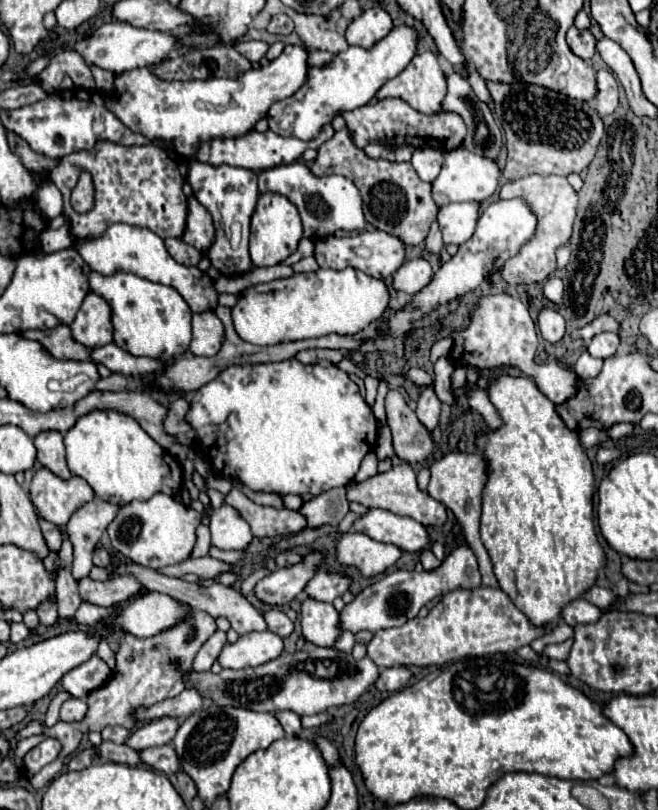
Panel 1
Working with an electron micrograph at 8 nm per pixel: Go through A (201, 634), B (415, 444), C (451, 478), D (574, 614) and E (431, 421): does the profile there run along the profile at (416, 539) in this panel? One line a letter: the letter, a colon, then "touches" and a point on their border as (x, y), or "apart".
A: apart
B: apart
C: apart
D: apart
E: apart

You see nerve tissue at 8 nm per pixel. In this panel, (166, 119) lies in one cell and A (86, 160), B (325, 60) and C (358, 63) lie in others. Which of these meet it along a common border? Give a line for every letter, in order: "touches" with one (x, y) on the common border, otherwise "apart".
A: touches (179, 153)
B: touches (307, 59)
C: touches (289, 96)

